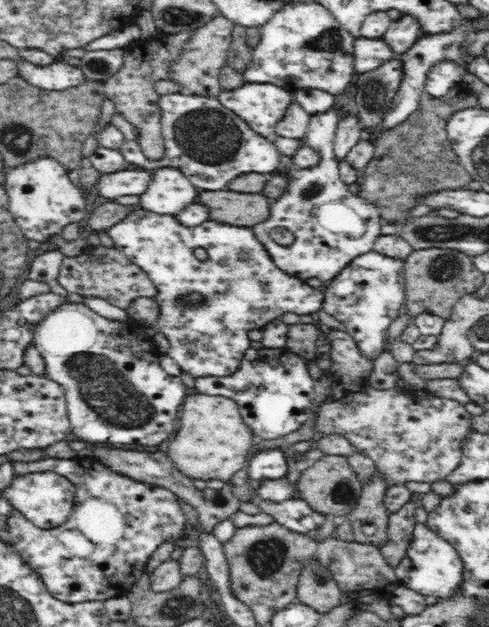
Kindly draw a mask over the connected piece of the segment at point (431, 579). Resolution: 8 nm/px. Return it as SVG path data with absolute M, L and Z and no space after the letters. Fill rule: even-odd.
M425 523L415 525L409 548L403 560L394 567L394 571L405 587L425 596L435 596L437 599L450 599L451 595L457 595L458 588L462 586L465 578L463 563L457 549Z

